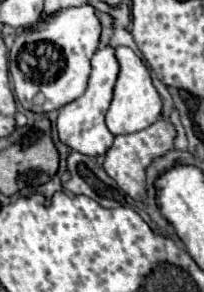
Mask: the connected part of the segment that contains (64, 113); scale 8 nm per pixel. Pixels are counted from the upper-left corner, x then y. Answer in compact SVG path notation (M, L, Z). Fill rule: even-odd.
M101 46L91 60L91 76L89 76L89 84L87 84L85 94L79 96L75 102L65 104L59 110L57 132L59 132L59 138L63 144L67 144L69 148L73 148L81 154L87 154L87 156L99 156L109 150L115 136L109 132L109 128L105 124L105 114L107 114L111 100L113 100L113 88L115 88L117 74L119 74L119 62L115 56L115 48Z

